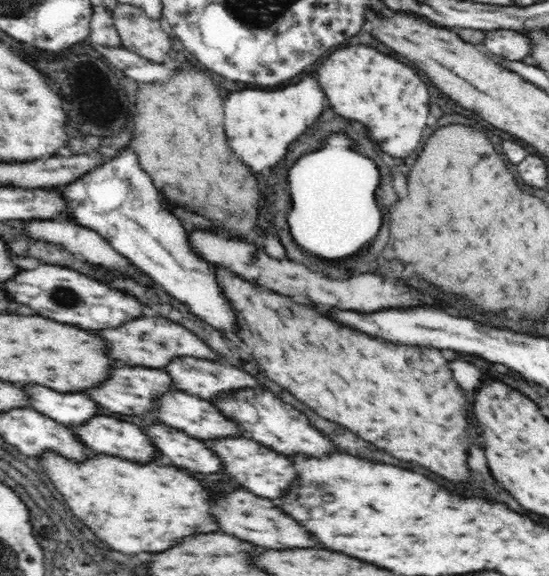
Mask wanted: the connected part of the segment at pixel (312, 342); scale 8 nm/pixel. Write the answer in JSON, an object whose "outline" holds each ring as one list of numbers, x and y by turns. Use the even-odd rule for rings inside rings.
{"outline":[[225,267,215,269,215,274,217,282,225,291,225,297,229,297,231,307,237,313,237,335,251,347,255,359,265,367,269,379,277,381,277,385,285,383,285,389,293,393,293,397,297,397,301,403,309,405,317,415,347,427,389,455,403,461,413,461,455,485,471,483,471,471,467,465,467,453,471,449,471,405,467,405,467,397,453,379,449,363,439,353,439,349,395,345,369,337,349,327,341,327,309,305,297,305,289,297,265,293,253,283,251,301,247,301,249,281,237,277]]}

